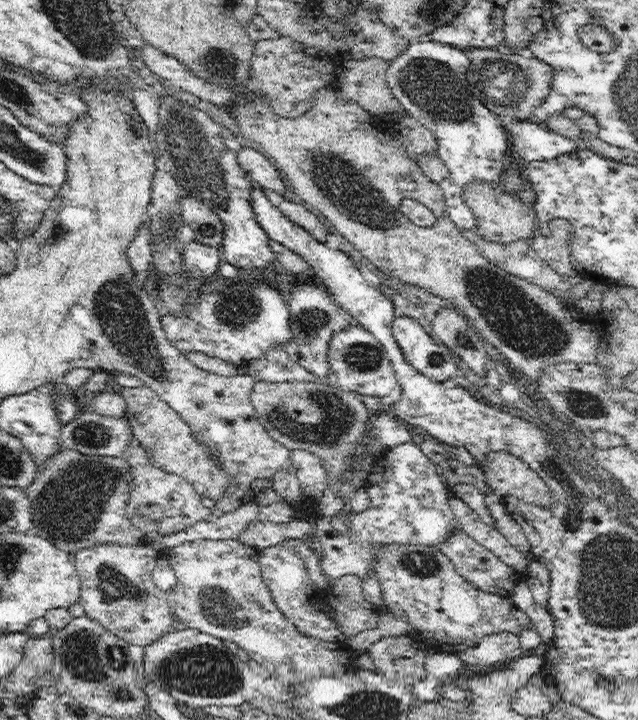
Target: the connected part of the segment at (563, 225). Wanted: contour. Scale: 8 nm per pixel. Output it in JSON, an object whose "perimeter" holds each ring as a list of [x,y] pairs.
{"perimeter":[[[553,218],[548,224],[550,236],[540,235],[532,237],[532,249],[538,257],[544,257],[547,265],[555,270],[559,275],[577,276],[577,270],[574,270],[569,258],[571,247],[571,224],[565,218]]]}

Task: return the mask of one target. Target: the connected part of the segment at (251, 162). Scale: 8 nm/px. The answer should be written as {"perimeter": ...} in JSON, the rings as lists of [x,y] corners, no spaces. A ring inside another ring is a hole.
{"perimeter":[[[244,146],[237,153],[237,161],[246,173],[250,173],[252,182],[259,183],[280,195],[285,194],[285,186],[279,170],[270,163],[270,160],[262,156],[261,152]]]}

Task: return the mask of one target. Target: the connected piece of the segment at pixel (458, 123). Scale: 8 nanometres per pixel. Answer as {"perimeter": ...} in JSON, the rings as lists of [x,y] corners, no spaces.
{"perimeter":[[[419,39],[410,41],[408,48],[391,61],[386,72],[386,80],[390,85],[391,93],[400,101],[406,114],[420,121],[435,135],[439,144],[438,156],[449,170],[449,176],[440,182],[446,203],[445,213],[463,233],[468,231],[476,233],[474,213],[462,199],[464,186],[474,180],[480,180],[480,178],[484,182],[489,182],[494,188],[501,186],[500,174],[504,170],[503,152],[507,149],[506,131],[502,130],[501,120],[486,108],[484,102],[472,90],[467,73],[470,65],[470,59],[465,55],[463,49],[446,43],[442,44],[436,40]]]}

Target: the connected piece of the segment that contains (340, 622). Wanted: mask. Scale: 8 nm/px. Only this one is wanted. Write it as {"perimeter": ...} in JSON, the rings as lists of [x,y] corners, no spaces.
{"perimeter":[[[346,574],[333,580],[331,583],[332,593],[328,596],[328,602],[334,609],[334,619],[341,632],[348,637],[354,637],[364,630],[378,628],[381,615],[374,610],[374,605],[366,600],[362,588],[362,578],[355,574]]]}

